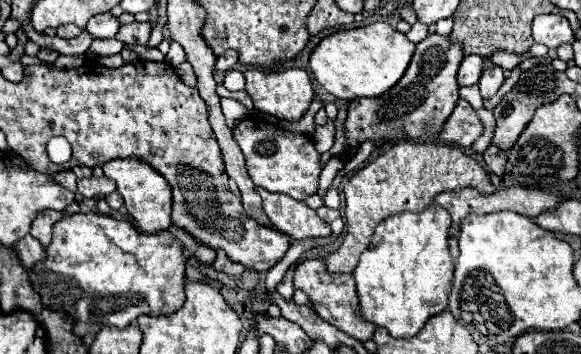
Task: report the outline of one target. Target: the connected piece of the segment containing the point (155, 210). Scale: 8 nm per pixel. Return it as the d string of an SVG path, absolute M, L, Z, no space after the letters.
M110 160L102 166L104 176L116 182L116 190L124 198L124 206L128 214L136 220L136 226L146 234L158 234L170 228L170 206L172 206L172 192L170 184L148 164L140 160Z

